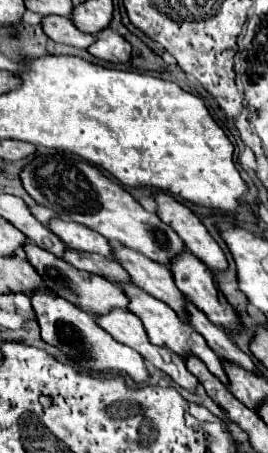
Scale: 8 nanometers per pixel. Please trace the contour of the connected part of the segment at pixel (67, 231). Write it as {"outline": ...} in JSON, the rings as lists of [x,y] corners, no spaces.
{"outline":[[[51,218],[47,222],[47,228],[59,236],[59,240],[73,250],[83,250],[83,252],[95,252],[101,256],[111,258],[111,250],[113,246],[107,242],[107,238],[103,238],[101,234],[93,232],[87,226],[79,226],[73,220],[67,218]]]}

